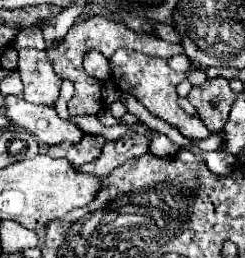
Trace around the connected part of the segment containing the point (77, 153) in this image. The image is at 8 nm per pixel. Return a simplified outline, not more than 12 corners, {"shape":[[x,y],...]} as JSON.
{"shape":[[85,135],[81,143],[49,147],[51,157],[65,157],[75,167],[95,161],[107,139]]}

